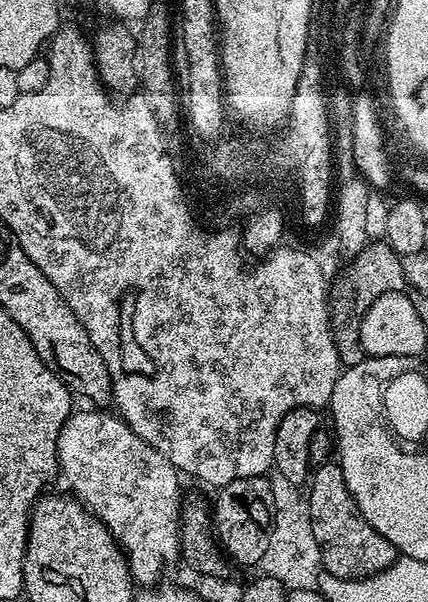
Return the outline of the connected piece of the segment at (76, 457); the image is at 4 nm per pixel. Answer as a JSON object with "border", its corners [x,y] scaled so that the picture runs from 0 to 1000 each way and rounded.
{"border":[[[245,679],[208,681],[217,683],[173,681],[138,719],[140,794],[152,794],[164,809],[154,811],[283,907],[313,970],[355,970],[376,942],[418,929],[425,791],[371,746],[327,729],[290,696],[252,689]]]}

